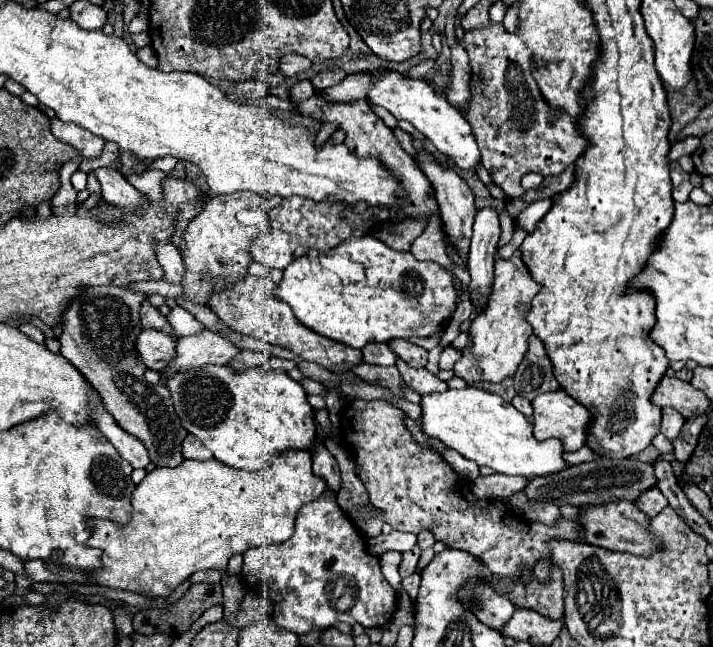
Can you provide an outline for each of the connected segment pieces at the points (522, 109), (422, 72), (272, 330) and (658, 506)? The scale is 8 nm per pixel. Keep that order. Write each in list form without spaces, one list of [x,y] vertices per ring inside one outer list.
[[[491,23],[489,27],[465,33],[465,37],[459,43],[469,53],[471,71],[473,71],[473,81],[471,81],[473,101],[463,117],[471,123],[475,131],[483,167],[491,173],[491,179],[503,189],[507,199],[521,197],[525,193],[521,187],[521,177],[525,173],[535,171],[545,177],[559,175],[561,171],[565,171],[567,165],[575,163],[577,157],[585,153],[589,141],[583,139],[583,135],[579,135],[575,121],[567,113],[547,107],[543,95],[539,95],[539,87],[533,79],[531,51],[515,33],[507,33],[503,23]]]
[[[425,60],[419,63],[419,65],[413,67],[408,75],[415,79],[424,79],[427,73],[435,66],[434,60]]]
[[[247,273],[241,281],[231,283],[229,289],[225,289],[221,293],[213,293],[209,299],[209,307],[233,331],[285,347],[285,349],[297,353],[301,359],[313,361],[313,363],[329,369],[331,373],[345,373],[351,367],[361,363],[361,357],[363,357],[361,351],[355,351],[353,347],[335,343],[331,339],[323,339],[321,335],[315,335],[311,329],[299,325],[299,321],[291,315],[291,309],[287,309],[283,305],[283,301],[279,301],[271,295],[273,287],[275,287],[275,283],[271,283],[271,277],[255,277],[255,275]]]
[[[651,487],[649,491],[645,491],[637,501],[635,505],[639,507],[639,511],[643,511],[647,517],[655,517],[659,511],[663,511],[669,503],[665,499],[665,495],[657,489],[657,487]]]

